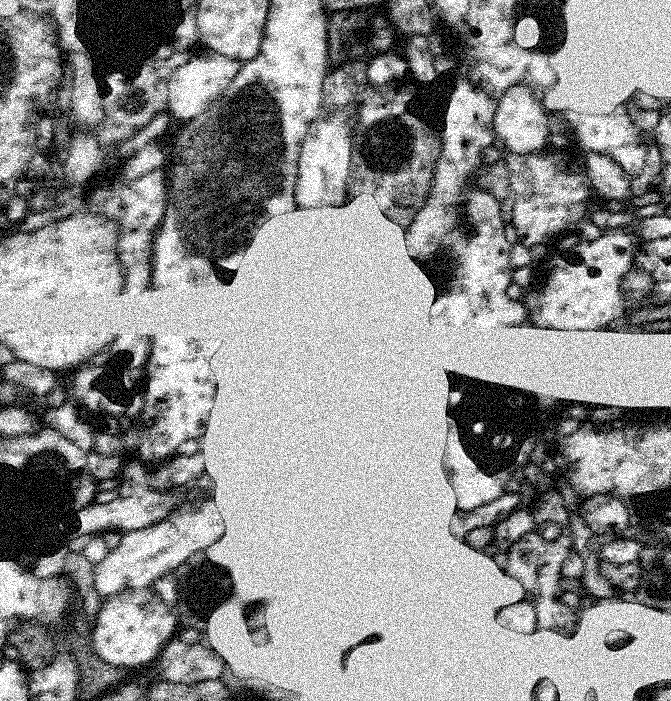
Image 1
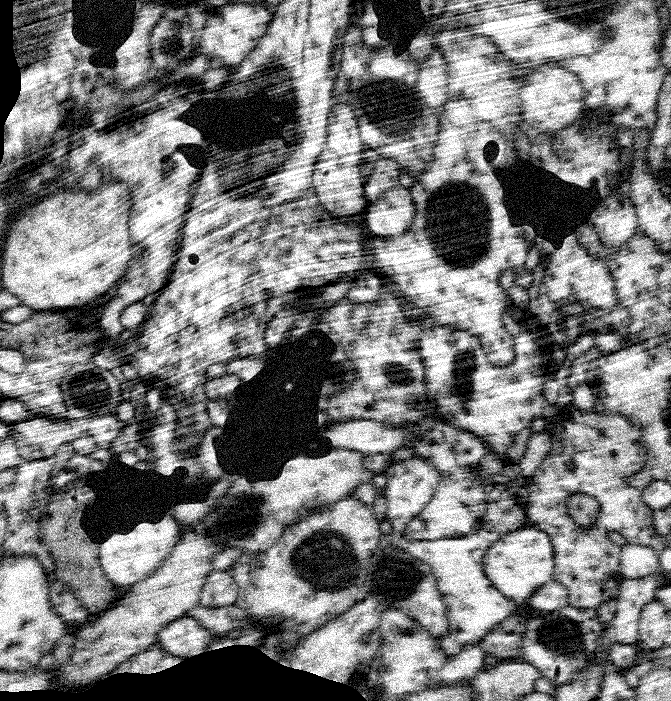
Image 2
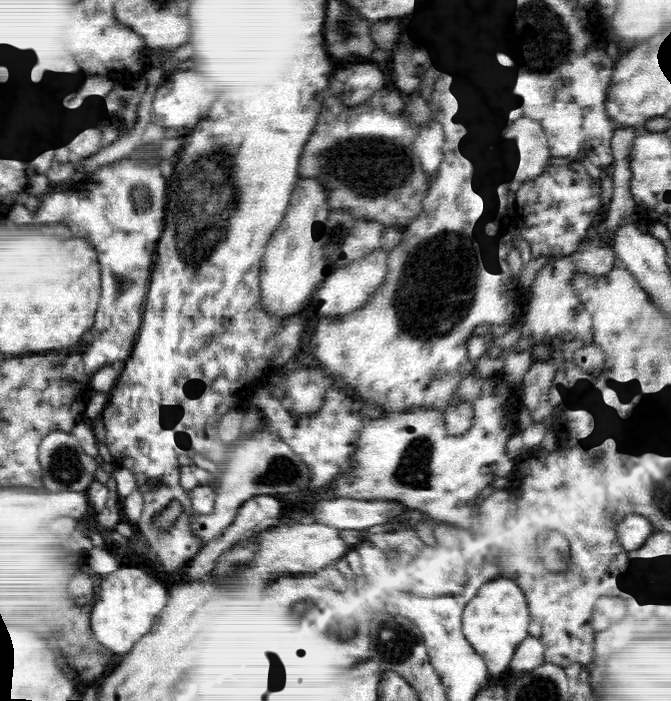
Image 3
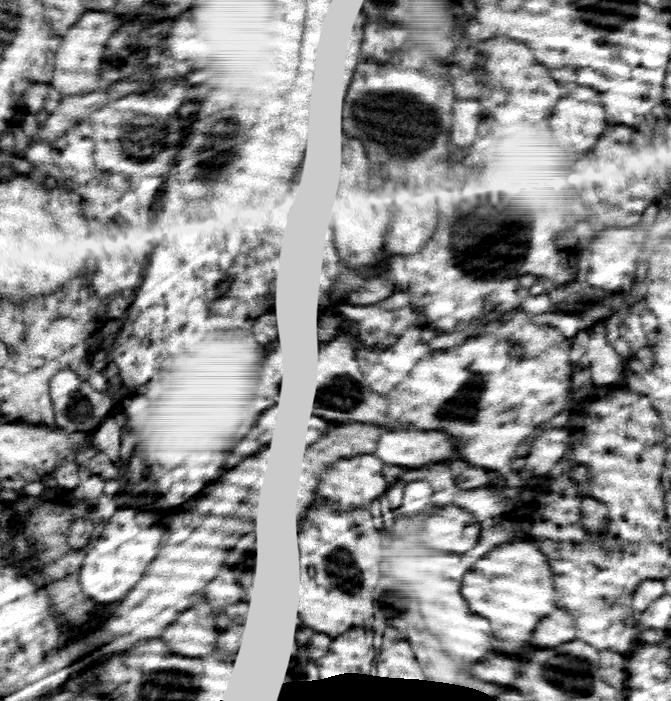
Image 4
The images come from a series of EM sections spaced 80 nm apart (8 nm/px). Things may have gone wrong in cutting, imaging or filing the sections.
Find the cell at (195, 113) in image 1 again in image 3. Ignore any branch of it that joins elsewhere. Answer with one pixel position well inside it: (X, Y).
(183, 100)

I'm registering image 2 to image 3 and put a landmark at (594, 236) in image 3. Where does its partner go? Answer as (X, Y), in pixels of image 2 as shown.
(613, 201)

